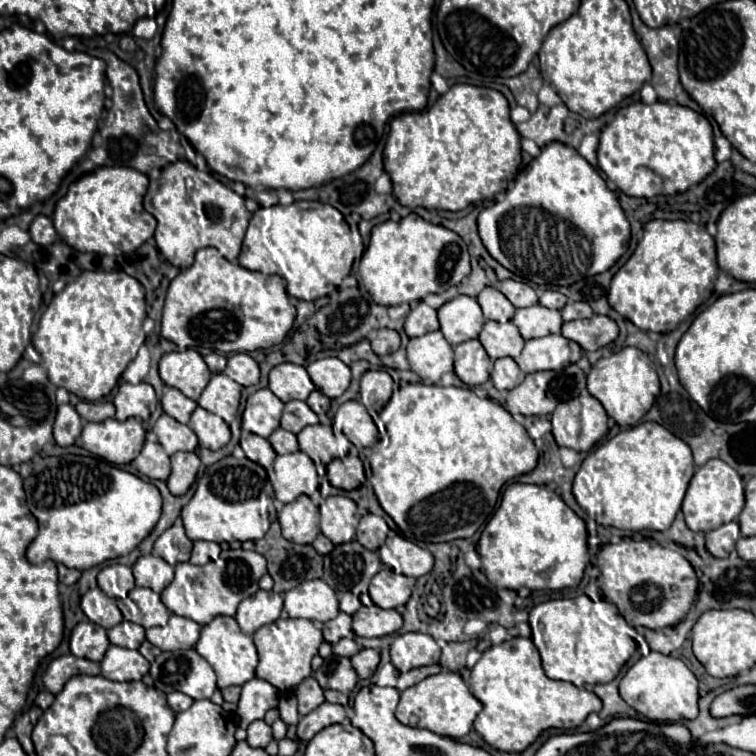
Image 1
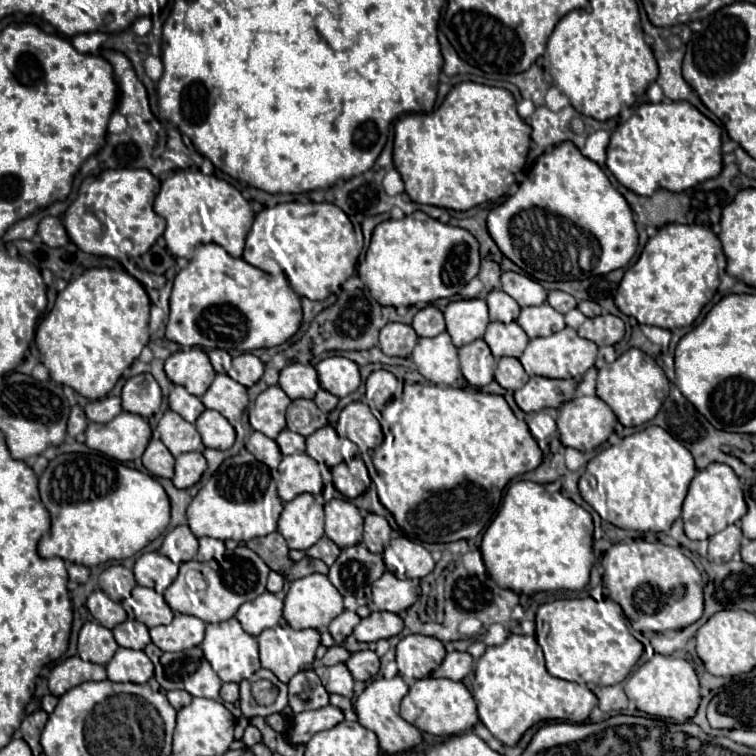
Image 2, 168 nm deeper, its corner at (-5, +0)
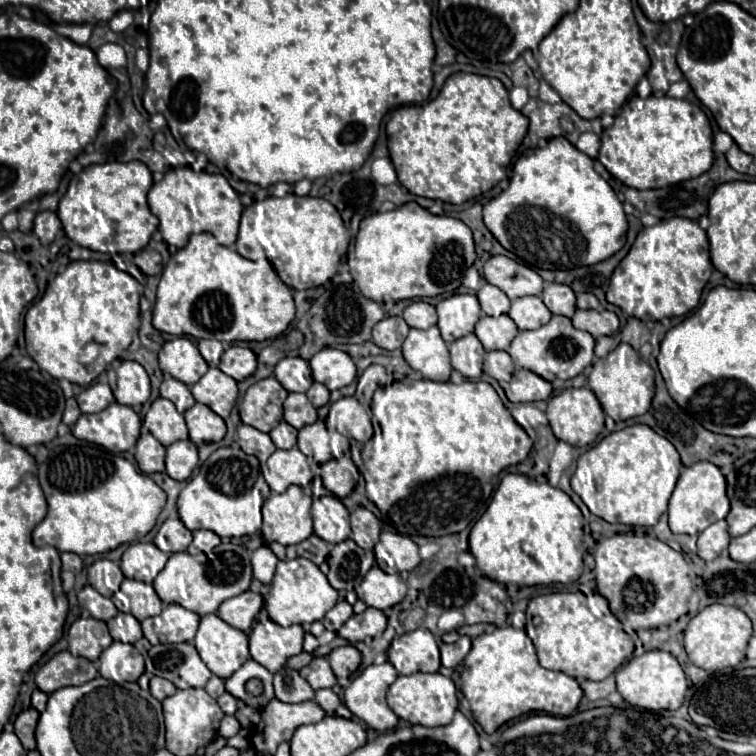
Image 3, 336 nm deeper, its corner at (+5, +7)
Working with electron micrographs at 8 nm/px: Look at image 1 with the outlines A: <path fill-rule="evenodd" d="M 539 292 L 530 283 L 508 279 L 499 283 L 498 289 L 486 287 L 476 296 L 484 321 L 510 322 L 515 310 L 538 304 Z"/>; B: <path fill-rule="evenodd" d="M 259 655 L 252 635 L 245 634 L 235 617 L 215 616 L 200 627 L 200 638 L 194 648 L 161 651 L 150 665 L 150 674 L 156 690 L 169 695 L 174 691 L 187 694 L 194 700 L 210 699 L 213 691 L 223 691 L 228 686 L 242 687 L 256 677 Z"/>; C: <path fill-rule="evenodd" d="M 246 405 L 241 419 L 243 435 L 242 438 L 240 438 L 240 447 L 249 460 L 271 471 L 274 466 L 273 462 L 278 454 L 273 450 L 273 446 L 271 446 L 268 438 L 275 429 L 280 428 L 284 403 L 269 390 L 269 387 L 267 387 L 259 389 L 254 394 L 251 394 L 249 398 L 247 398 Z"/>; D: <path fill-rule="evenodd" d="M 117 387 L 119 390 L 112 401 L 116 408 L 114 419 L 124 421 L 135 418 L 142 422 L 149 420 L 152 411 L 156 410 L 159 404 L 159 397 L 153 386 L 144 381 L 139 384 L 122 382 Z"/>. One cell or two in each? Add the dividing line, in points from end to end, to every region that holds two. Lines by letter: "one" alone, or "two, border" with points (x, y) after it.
A: two, border (498, 288), (507, 299), (515, 309)
B: two, border (193, 649), (212, 667), (217, 688)
C: two, border (243, 432), (256, 433), (267, 439)
D: one

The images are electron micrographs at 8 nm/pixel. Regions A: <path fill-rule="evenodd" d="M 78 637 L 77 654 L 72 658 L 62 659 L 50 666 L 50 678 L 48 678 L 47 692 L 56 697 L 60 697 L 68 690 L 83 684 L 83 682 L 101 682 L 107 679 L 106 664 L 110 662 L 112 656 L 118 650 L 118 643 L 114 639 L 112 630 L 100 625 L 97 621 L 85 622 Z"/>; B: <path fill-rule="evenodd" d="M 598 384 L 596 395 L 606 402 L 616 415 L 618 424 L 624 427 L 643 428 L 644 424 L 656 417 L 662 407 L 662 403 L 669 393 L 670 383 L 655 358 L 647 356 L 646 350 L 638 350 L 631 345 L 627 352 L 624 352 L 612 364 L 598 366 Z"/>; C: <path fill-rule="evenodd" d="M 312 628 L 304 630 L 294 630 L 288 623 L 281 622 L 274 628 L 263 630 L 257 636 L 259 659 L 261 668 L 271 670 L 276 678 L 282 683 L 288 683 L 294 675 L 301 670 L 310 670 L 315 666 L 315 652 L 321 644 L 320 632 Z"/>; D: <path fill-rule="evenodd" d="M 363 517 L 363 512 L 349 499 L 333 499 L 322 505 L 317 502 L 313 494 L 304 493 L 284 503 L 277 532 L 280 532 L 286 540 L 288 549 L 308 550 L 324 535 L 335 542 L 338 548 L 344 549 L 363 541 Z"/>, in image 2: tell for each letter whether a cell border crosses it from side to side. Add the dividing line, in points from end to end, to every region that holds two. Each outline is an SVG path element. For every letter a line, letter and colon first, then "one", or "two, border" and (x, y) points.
A: two, border (78, 654), (84, 660), (104, 666)
B: one
C: one
D: two, border (323, 505), (324, 520), (325, 534)

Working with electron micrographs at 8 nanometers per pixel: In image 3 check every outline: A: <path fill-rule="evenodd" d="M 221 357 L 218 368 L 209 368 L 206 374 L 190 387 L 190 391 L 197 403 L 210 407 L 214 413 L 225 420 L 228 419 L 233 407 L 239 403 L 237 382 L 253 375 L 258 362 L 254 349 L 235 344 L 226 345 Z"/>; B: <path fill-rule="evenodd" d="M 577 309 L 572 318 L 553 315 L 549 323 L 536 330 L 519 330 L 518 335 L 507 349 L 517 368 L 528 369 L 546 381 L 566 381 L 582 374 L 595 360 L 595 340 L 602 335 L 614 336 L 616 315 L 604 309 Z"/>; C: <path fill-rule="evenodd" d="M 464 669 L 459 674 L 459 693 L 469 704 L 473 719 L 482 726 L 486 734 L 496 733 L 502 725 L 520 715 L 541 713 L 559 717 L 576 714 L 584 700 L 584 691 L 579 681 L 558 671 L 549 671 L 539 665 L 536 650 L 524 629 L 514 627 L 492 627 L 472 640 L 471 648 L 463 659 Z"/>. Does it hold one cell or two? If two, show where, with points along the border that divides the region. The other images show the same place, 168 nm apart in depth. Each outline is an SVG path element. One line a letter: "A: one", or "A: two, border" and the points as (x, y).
A: two, border (216, 368), (219, 368), (237, 381)
B: two, border (571, 318), (571, 323), (576, 328), (585, 330), (594, 340)
C: one

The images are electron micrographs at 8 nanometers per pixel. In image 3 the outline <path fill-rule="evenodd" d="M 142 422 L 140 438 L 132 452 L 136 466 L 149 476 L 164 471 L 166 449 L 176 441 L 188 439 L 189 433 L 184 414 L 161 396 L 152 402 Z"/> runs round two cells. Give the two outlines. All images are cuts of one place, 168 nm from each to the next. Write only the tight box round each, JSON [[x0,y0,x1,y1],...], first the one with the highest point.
[[142,396,189,448],[132,428,166,476]]

